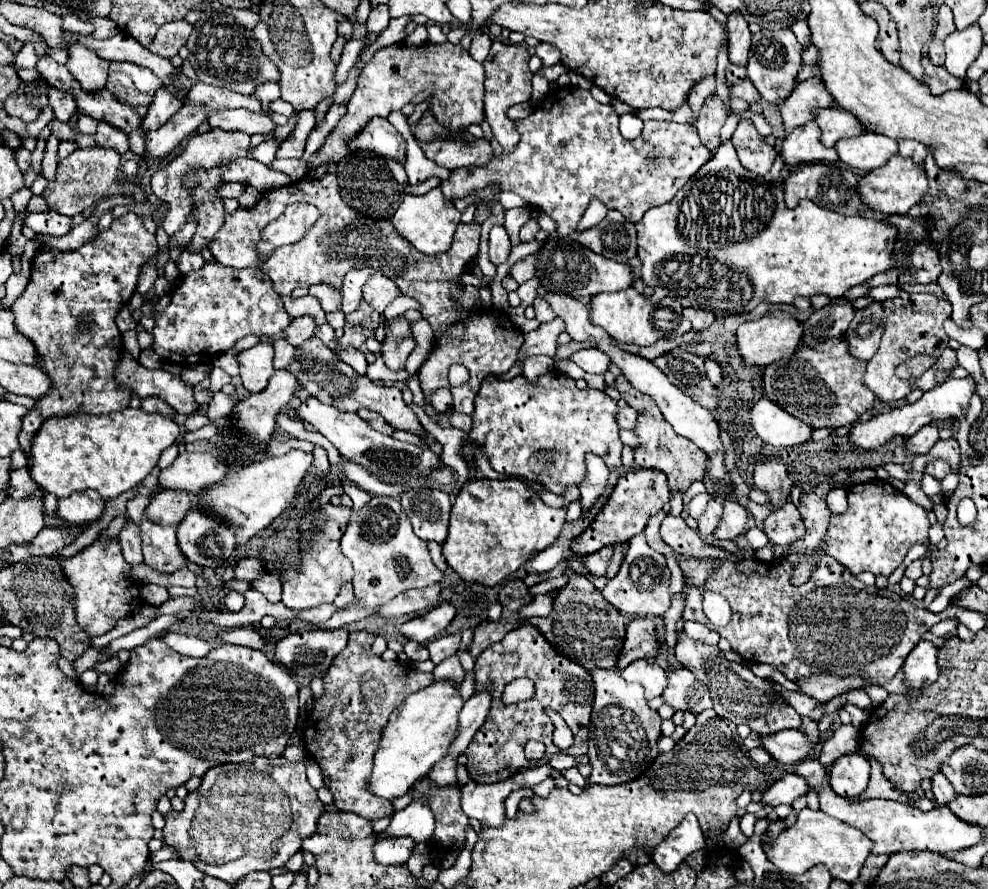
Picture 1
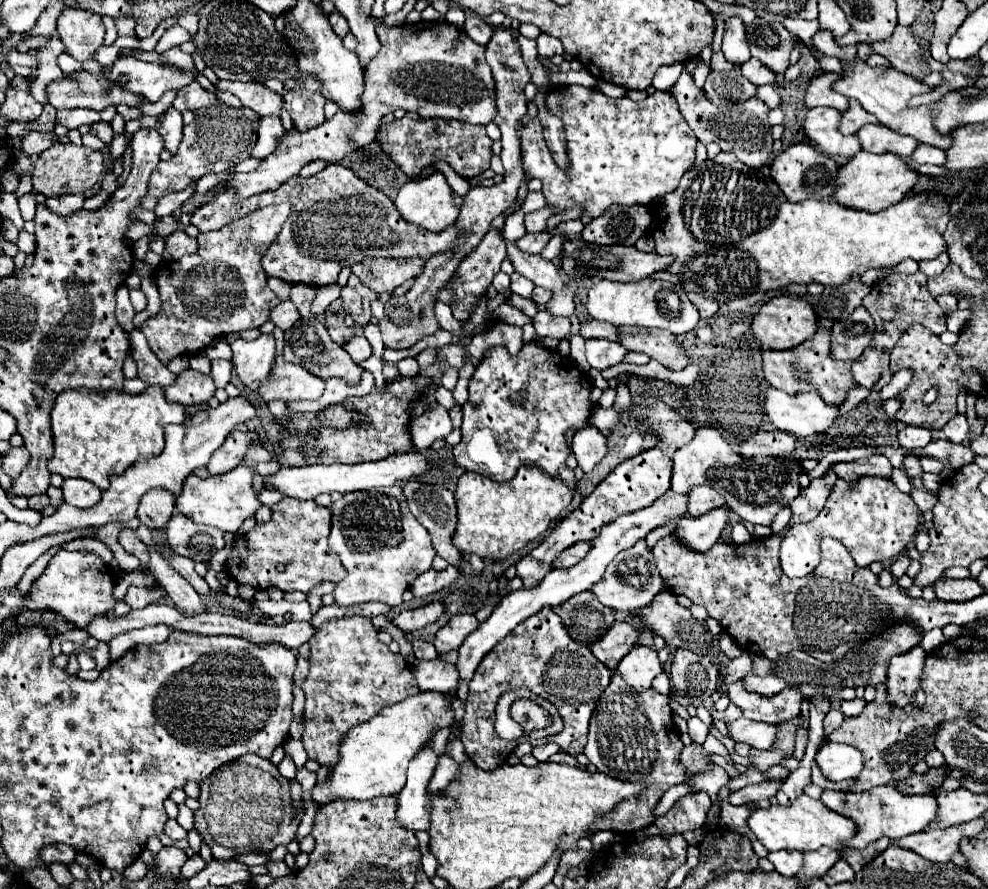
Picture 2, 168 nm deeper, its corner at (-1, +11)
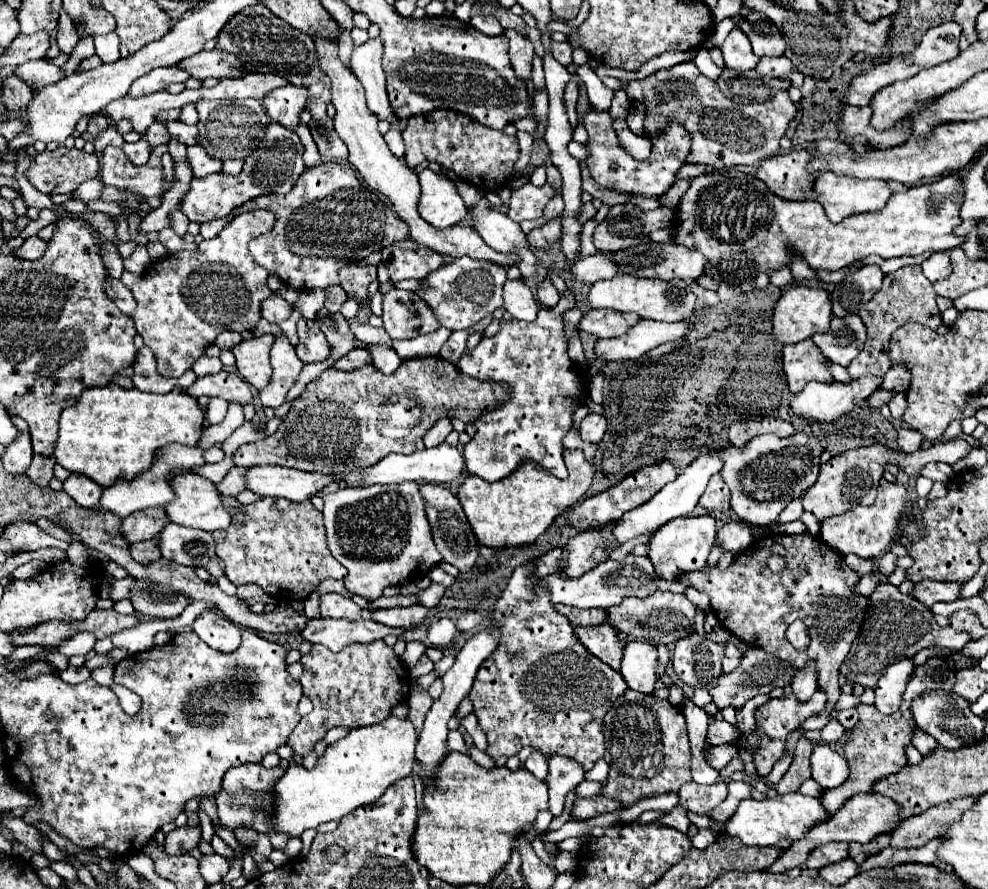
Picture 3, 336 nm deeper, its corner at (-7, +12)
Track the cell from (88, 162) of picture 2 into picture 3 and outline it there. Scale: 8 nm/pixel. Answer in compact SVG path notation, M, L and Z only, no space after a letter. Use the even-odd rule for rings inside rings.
M57 147L55 151L41 151L35 157L35 167L27 171L31 185L45 195L73 193L83 181L99 177L99 157L79 149Z

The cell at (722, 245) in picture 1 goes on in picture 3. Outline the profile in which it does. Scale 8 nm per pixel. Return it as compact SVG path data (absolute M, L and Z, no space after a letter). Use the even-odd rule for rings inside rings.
M705 173L691 179L691 187L681 197L677 207L677 237L675 243L683 243L701 251L707 257L707 275L713 275L717 283L741 285L743 273L743 291L751 289L765 289L769 285L767 269L779 269L793 261L793 257L803 257L809 267L839 271L845 265L851 265L867 255L881 255L883 259L901 257L901 255L919 255L925 251L949 251L959 247L965 239L955 235L953 229L961 223L959 207L963 203L963 181L959 175L947 175L929 185L909 187L903 193L893 193L887 205L879 211L851 215L841 223L831 223L817 201L787 201L773 195L765 183L755 179L753 175L737 173L731 177L729 173Z

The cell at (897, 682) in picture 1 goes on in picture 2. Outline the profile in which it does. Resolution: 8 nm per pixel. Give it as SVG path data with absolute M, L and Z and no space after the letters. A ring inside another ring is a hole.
M895 624L893 628L887 628L883 634L873 636L871 640L863 642L861 646L853 648L851 652L847 652L841 660L835 660L831 664L827 662L819 662L815 658L811 658L807 652L803 650L795 650L789 652L785 656L781 656L779 660L769 660L761 654L755 654L755 668L749 676L745 676L745 688L749 692L757 692L761 696L775 696L777 692L785 690L785 688L797 688L803 696L811 698L813 694L823 694L823 696L833 696L837 692L841 692L841 688L851 686L877 686L881 682L885 682L887 676L887 668L889 668L889 660L895 654L903 654L909 648L917 646L921 642L921 634L911 626L911 624Z

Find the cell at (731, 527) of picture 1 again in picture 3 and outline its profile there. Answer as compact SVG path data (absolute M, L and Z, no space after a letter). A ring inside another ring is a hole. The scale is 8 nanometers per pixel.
M679 517L671 519L671 523L665 523L655 531L655 535L649 541L649 553L647 557L651 563L655 563L655 571L663 575L667 581L677 581L681 575L699 571L707 563L707 555L711 553L711 547L715 543L717 527L713 517Z

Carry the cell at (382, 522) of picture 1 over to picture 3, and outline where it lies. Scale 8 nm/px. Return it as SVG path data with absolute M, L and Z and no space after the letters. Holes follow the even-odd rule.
M419 483L341 487L331 495L323 495L323 501L327 549L347 569L345 587L353 595L373 601L381 597L385 587L417 581L441 561L431 537Z

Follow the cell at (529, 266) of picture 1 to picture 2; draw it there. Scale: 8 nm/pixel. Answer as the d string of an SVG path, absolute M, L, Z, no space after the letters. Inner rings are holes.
M539 232L539 234L525 234L523 238L517 240L517 248L521 252L527 254L539 254L549 242L549 234L547 232Z

